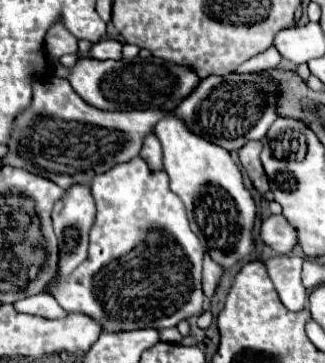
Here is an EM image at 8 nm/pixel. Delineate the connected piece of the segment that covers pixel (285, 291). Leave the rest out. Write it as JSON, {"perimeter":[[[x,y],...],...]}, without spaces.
{"perimeter":[[[277,255],[265,259],[263,265],[289,311],[303,311],[307,307],[307,289],[301,285],[301,257]]]}

